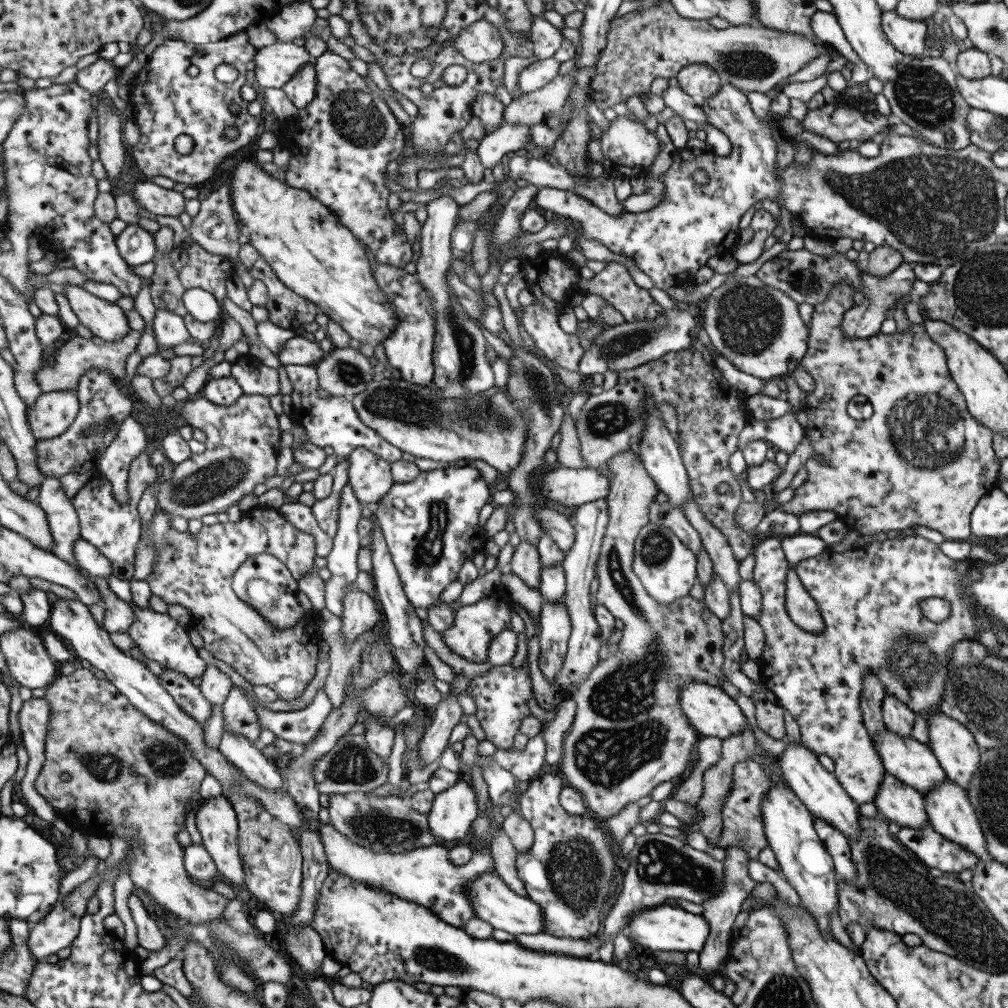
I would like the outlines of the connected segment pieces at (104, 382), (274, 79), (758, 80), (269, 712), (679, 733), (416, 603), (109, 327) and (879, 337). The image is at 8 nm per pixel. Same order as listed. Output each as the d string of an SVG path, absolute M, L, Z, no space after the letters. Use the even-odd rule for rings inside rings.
M92 368L81 377L77 393L80 397L80 413L77 415L76 421L69 427L68 432L51 439L40 439L36 444L37 448L37 465L44 479L47 477L61 477L63 474L82 474L86 472L99 472L99 462L105 455L107 447L117 438L121 423L131 416L133 410L133 395L127 392L125 387L119 386L119 381L114 375L102 368Z
M279 41L258 50L253 69L260 87L283 88L309 63L313 63L313 57L305 45Z
M661 1L659 6L627 12L610 21L605 47L597 58L596 73L588 84L588 96L600 111L611 109L613 104L625 102L629 96L641 98L656 78L673 78L688 64L706 64L717 73L721 84L733 85L737 90L766 92L782 78L825 54L826 49L833 59L837 51L826 45L774 29L749 26L715 29L706 21L681 18L669 1Z
M323 687L318 690L314 701L307 707L297 711L274 711L265 705L255 705L255 712L259 715L260 724L269 729L275 736L291 742L298 749L315 742L315 738L321 734L322 724L329 714L331 703L327 700Z
M631 449L611 455L605 463L611 473L609 492L604 500L608 520L594 570L599 587L593 603L603 606L623 622L622 635L617 652L599 661L572 692L570 698L575 703L573 722L562 737L562 755L558 762L559 775L565 785L573 787L581 795L591 816L602 820L619 813L629 802L647 796L661 782L679 782L682 779L701 736L679 708L679 691L688 682L720 687L717 680L726 679L721 672L720 620L701 600L694 600L689 594L669 605L655 603L631 570L634 539L649 522L649 502L658 494L655 484Z
M460 463L458 465L451 465L447 467L446 465L440 465L436 470L429 470L429 472L419 472L417 473L417 478L411 482L405 483L394 483L381 501L377 503L377 510L374 512L374 517L378 528L383 536L384 542L386 544L387 552L389 553L390 559L398 572L398 577L401 583L401 587L407 601L413 606L413 608L427 609L436 604L439 594L443 592L443 588L447 584L451 584L458 577L458 572L460 571L461 565L465 559L471 559L475 554L481 553L484 543L487 540L487 536L483 528L478 525L478 514L479 510L489 504L490 494L492 487L488 487L481 476L482 472L479 472L472 464Z
M79 284L66 286L66 297L80 324L87 327L94 336L115 342L130 333L126 312L117 303L97 297Z
M837 281L830 288L828 297L812 308L813 311L808 322L807 350L800 360L799 367L814 380L813 390L806 394L802 406L802 410L807 416L806 424L802 426L802 429L810 442L811 449L813 449L813 456L807 458L803 464L807 478L799 488L793 490L793 498L786 504L779 504L777 510L795 515L800 520L803 520L807 512L830 510L835 513L836 519L840 520L848 531L857 531L859 535L871 536L871 534L877 534L877 532L888 533L891 530L901 531L913 528L913 526L923 526L941 533L947 541L969 540L971 537L969 532L971 510L985 494L996 487L998 475L1003 470L1003 462L997 460L995 454L993 454L992 432L986 426L977 422L967 410L961 391L949 376L944 352L934 342L931 342L931 339L925 333L924 322L923 325L909 323L908 329L904 332L895 331L892 334L883 334L878 331L876 335L869 338L848 339L842 333L840 321L842 320L842 314L854 299L851 285L845 281ZM855 394L865 396L871 404L872 415L868 419L854 420L845 412L845 405ZM815 455L822 456L824 463L817 463Z

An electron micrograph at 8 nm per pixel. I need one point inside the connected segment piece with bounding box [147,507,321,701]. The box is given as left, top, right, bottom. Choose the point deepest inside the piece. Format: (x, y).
(196, 571)

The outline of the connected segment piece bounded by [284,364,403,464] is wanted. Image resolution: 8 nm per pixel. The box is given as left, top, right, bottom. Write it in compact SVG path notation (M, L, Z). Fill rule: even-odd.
M286 364L284 370L292 385L289 394L291 405L302 411L299 424L304 428L307 441L317 446L329 446L338 458L346 458L355 448L363 447L379 456L379 459L391 464L401 460L403 452L396 446L391 446L374 430L367 428L354 411L352 401L345 396L331 396L321 388L316 364L303 366L303 364Z

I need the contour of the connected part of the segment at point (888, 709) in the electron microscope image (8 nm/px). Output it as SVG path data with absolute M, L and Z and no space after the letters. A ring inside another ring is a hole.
M885 692L880 707L885 728L899 738L911 738L912 722L916 714L893 695L885 695Z

